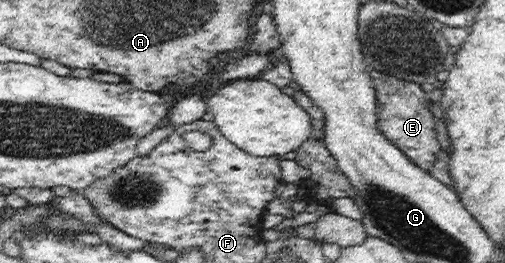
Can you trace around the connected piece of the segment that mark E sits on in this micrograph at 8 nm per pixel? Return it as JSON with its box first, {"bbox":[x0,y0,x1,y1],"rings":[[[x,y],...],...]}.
{"bbox":[367,68,442,172],"rings":[[[367,68],[376,91],[378,130],[399,148],[422,171],[429,172],[442,152],[435,134],[436,119],[430,110],[430,100],[420,83],[408,82],[398,76],[387,75]]]}

